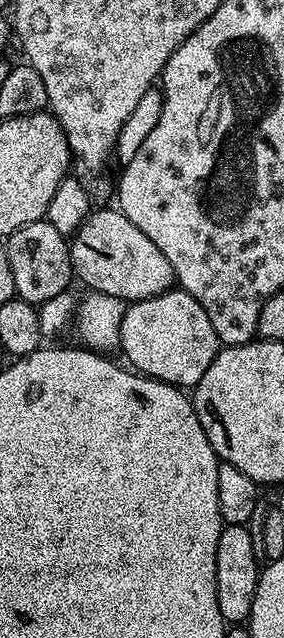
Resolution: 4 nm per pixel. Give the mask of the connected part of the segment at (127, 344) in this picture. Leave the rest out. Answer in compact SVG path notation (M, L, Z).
M171 288L155 298L129 303L118 340L121 353L126 353L125 361L137 373L179 388L197 386L220 349L216 328L212 328L208 312L181 288Z

